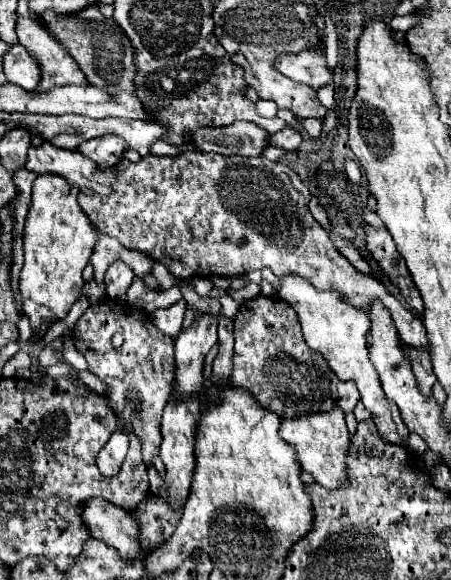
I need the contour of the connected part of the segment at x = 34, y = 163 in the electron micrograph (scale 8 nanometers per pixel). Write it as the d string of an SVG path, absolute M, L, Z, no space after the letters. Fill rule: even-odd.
M42 143L40 147L28 149L26 169L38 175L60 175L70 185L78 187L78 205L102 233L116 237L128 249L138 249L164 263L180 279L212 275L240 277L264 267L272 269L276 277L300 275L308 279L318 291L338 291L346 299L346 303L360 309L362 313L368 313L370 305L378 299L390 311L396 333L404 343L412 347L428 345L422 321L416 319L414 313L406 309L394 295L390 295L382 283L360 273L334 247L328 233L308 211L308 201L312 197L310 189L304 185L298 173L286 167L282 161L270 161L266 157L226 157L218 153L182 151L178 155L164 157L148 155L138 163L124 159L114 171L102 171L78 151L58 149L54 145Z

